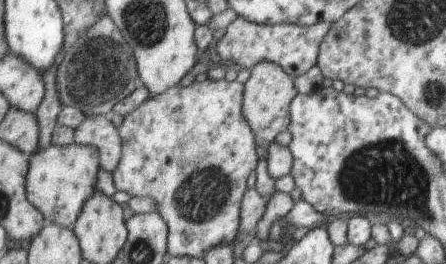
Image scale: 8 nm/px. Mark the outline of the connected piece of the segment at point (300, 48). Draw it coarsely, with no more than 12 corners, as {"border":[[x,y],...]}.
{"border":[[238,16],[215,49],[251,69],[298,77],[316,66],[332,24],[257,24]]}

